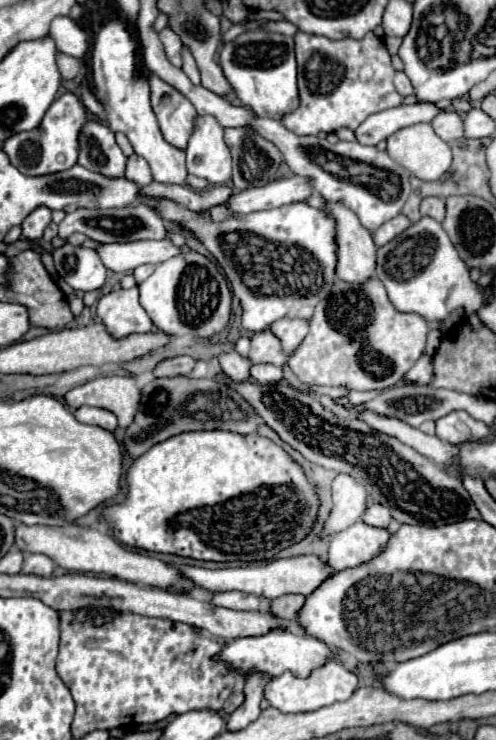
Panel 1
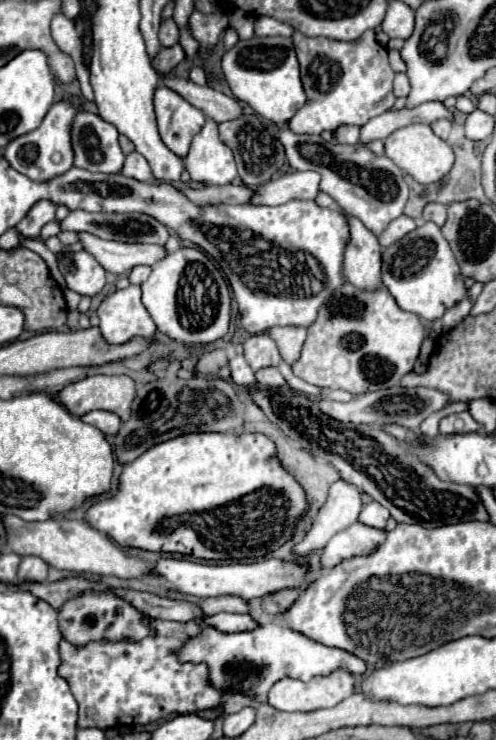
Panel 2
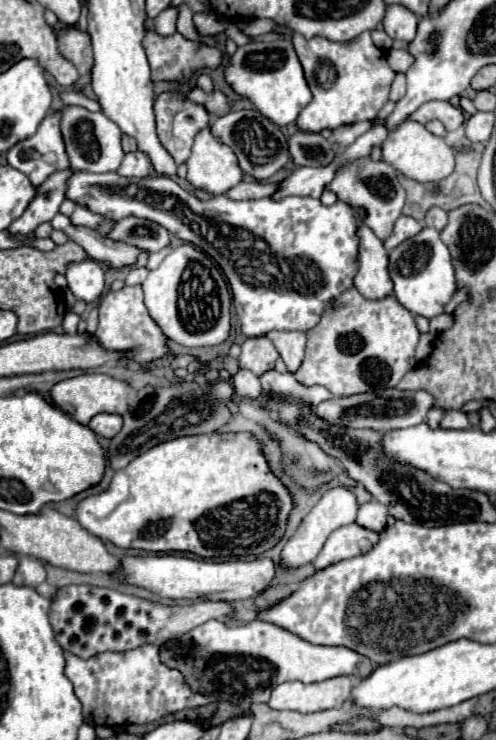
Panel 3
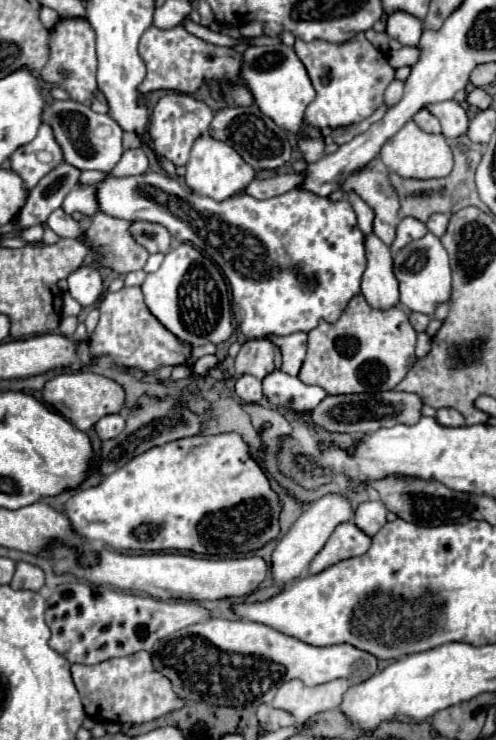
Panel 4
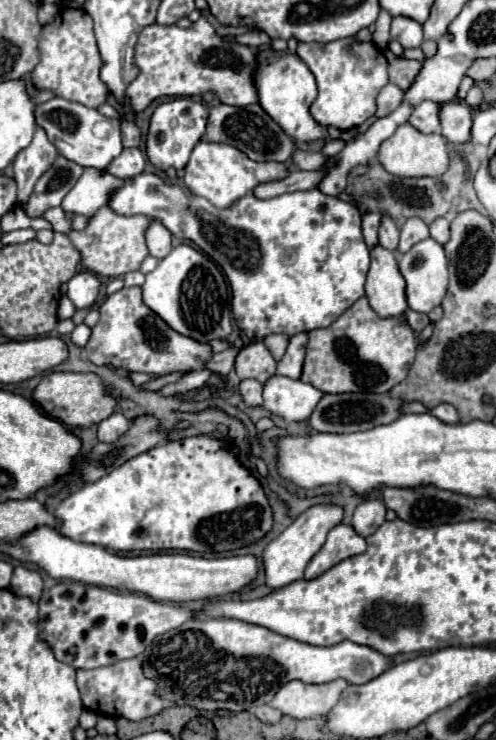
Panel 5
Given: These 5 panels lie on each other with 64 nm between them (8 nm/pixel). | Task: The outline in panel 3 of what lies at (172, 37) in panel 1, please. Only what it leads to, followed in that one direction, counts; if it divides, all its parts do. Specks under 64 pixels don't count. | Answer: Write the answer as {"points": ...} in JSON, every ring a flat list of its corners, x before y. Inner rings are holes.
{"points":[[168,7,168,10,160,12,154,20,154,26,156,26,156,32,160,36,172,36,176,34,176,16,178,16,178,7]]}

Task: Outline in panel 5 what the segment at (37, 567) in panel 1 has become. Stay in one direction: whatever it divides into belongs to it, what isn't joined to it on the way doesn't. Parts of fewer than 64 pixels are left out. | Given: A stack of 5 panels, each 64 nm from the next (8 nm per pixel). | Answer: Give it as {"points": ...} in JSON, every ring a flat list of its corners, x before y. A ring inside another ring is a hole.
{"points":[[16,566,14,576,10,582,10,590,16,596,28,596,32,600,40,600,42,594,42,576,36,570,30,570,26,566]]}

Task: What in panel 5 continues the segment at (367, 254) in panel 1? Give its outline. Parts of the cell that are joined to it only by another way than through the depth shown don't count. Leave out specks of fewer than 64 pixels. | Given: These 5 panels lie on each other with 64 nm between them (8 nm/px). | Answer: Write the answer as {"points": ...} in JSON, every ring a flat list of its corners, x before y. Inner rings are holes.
{"points":[[378,244,370,250,370,258,372,262,364,286,370,306,380,316,402,316,408,304,396,256]]}

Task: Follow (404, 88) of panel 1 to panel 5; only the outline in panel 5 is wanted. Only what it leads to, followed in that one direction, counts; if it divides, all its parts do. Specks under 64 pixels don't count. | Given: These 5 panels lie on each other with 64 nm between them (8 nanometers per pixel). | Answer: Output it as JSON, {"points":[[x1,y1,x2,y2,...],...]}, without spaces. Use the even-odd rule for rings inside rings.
{"points":[[386,84,380,94,378,94,378,110,376,110,376,116,386,116,390,114,392,110,398,108,398,104,402,102,402,96,404,92,396,86,396,84]]}

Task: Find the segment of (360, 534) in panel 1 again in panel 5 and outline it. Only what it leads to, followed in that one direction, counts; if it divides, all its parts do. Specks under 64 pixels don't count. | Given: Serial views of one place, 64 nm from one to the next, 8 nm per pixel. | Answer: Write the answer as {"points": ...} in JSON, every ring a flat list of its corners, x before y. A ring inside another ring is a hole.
{"points":[[338,524,336,528,332,528,328,532,326,544,306,566,304,578,306,580,316,578,322,572,326,572,328,568,332,568,334,564,338,564,350,556,364,554,364,552,366,552,366,538,360,536,350,524]]}

